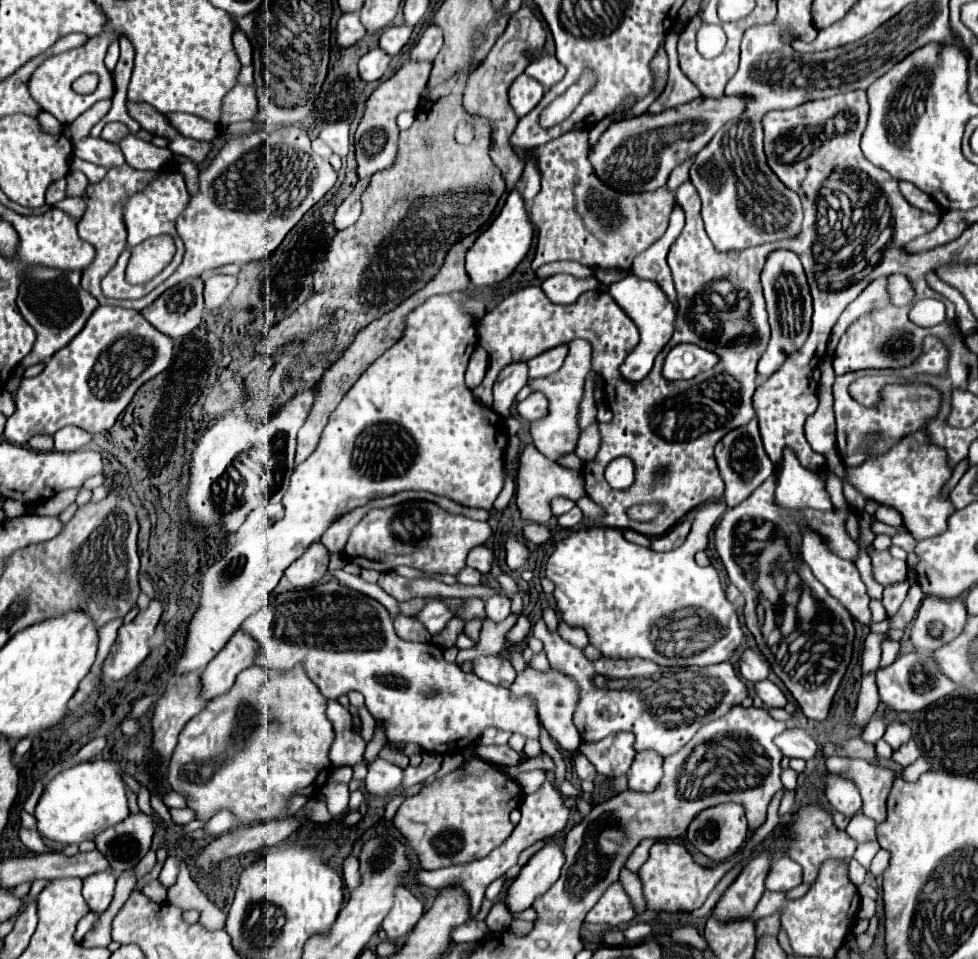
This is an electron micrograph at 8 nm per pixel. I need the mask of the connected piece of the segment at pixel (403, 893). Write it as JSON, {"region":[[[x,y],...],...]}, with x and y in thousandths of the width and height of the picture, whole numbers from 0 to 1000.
{"region":[[[407,925],[407,929],[403,931],[403,944],[395,954],[395,958],[391,960],[391,969],[395,971],[399,981],[405,981],[417,975],[429,956],[431,942],[415,925]]]}

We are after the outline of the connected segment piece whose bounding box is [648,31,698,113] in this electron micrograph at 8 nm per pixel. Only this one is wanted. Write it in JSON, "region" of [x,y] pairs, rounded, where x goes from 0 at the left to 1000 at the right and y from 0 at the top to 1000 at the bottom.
{"region":[[[685,32],[683,39],[681,39],[681,47],[679,47],[679,51],[683,55],[683,62],[685,62],[685,68],[683,68],[685,80],[683,80],[683,89],[681,89],[679,97],[663,112],[663,116],[667,116],[667,118],[706,107],[706,105],[710,105],[714,101],[712,89],[695,74],[693,55],[691,55],[691,43],[693,43],[693,34]]]}

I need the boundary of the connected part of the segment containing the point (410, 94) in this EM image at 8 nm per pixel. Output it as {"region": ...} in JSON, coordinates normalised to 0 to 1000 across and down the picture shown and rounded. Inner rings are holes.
{"region":[[[413,64],[413,68],[403,76],[403,80],[391,84],[387,93],[374,105],[372,122],[364,135],[364,168],[366,168],[366,182],[376,185],[389,176],[395,176],[403,170],[407,160],[407,132],[405,120],[409,116],[421,116],[429,107],[429,97],[434,87],[438,84],[440,72],[434,64]]]}

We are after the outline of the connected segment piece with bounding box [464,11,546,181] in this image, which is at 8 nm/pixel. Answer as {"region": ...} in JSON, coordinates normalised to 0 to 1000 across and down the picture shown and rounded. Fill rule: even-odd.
{"region":[[[544,11],[544,30],[530,30],[526,26],[526,22],[528,22],[528,18],[524,18],[524,24],[519,26],[517,34],[507,43],[507,47],[499,55],[499,59],[495,64],[495,80],[483,80],[474,95],[474,112],[479,114],[479,118],[499,122],[505,128],[501,164],[513,176],[513,182],[517,189],[530,189],[536,178],[536,166],[530,164],[530,160],[526,157],[526,153],[521,149],[521,143],[530,130],[530,122],[526,120],[526,116],[519,107],[519,93],[521,93],[524,84],[530,78],[534,78],[536,72],[544,66],[546,57],[556,51],[556,41],[558,41],[556,28],[554,28],[552,20],[546,16],[546,11]]]}

